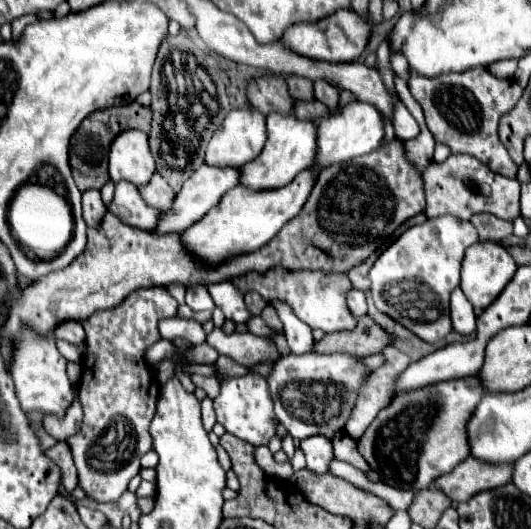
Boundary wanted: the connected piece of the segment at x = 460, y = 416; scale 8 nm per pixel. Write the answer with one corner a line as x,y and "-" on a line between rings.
478,376
398,392
392,404
374,418
358,440
358,452
370,468
378,472
384,484
414,492
428,488
438,476
448,474
456,464
470,456
466,420
470,420
482,396
484,388

